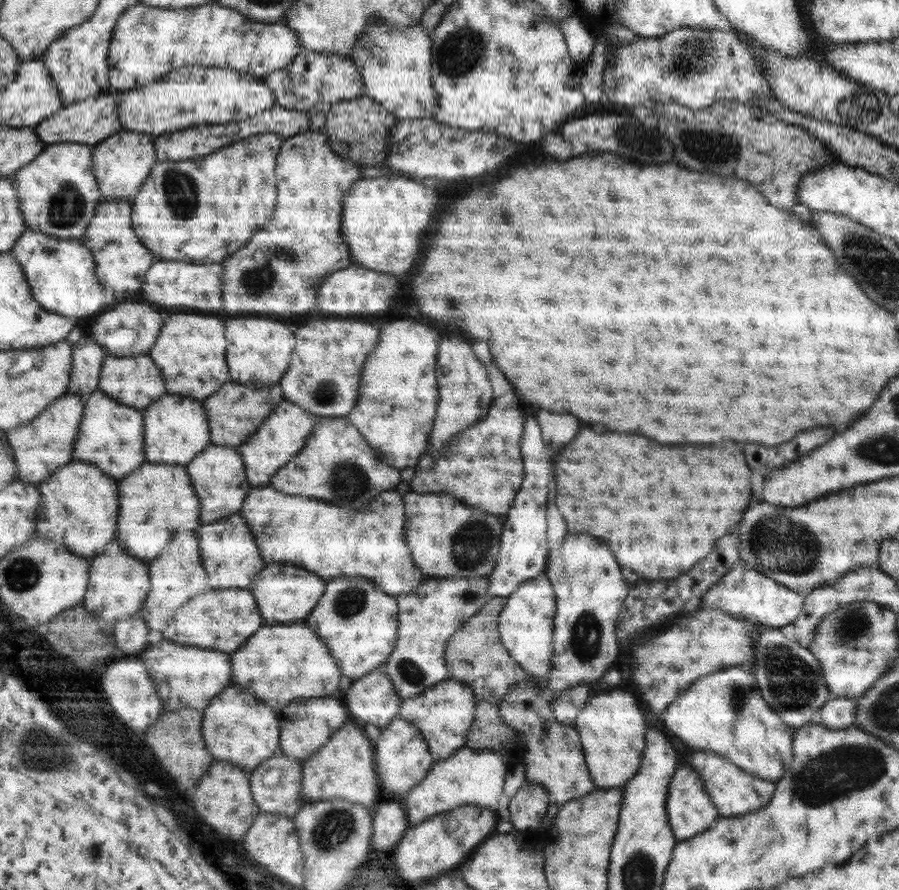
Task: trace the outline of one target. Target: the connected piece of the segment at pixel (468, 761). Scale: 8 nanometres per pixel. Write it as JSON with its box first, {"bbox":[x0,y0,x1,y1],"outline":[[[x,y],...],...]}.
{"bbox":[400,744,507,826],"outline":[[[465,744],[445,760],[435,761],[419,784],[400,802],[404,808],[409,826],[419,824],[427,816],[451,810],[455,807],[473,805],[495,812],[502,794],[503,776],[507,772],[503,758],[489,749],[470,749]]]}

